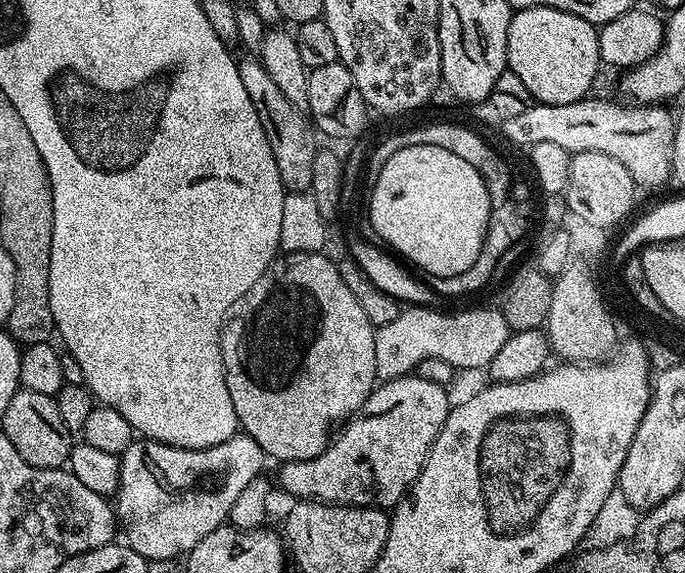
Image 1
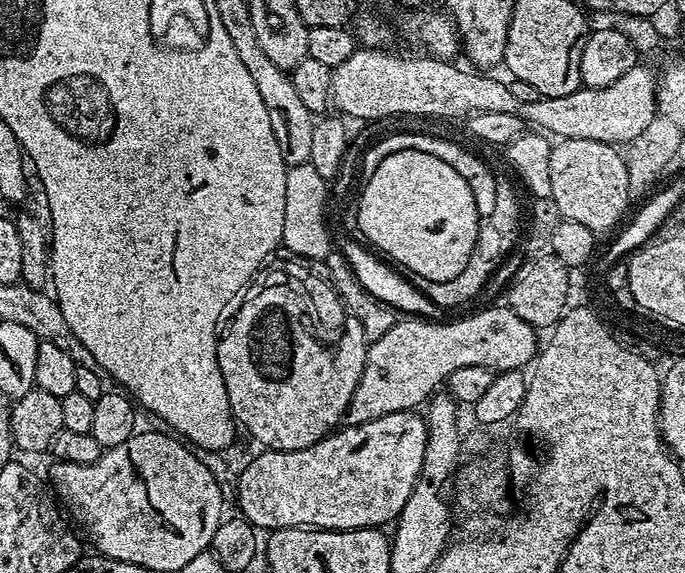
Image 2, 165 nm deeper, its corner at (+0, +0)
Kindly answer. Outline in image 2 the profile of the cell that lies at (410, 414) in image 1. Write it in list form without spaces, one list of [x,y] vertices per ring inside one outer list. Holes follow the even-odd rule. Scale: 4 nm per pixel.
[[[409,410],[386,414],[365,424],[341,427],[306,449],[293,452],[261,451],[261,456],[254,457],[239,473],[239,488],[234,493],[235,499],[240,499],[239,515],[260,530],[307,526],[333,528],[341,532],[347,528],[391,525],[414,490],[414,482],[422,470],[427,441],[427,419],[419,411]]]

